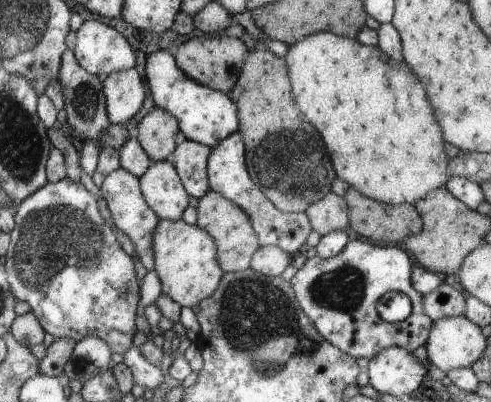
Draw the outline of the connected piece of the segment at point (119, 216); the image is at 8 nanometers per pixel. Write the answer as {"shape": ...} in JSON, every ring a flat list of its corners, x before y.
{"shape":[[120,167,105,176,100,188,101,196,106,200,111,216,114,219,113,222,133,242,138,260,148,271,154,270,155,260,152,252,152,239,154,229,161,220,144,200,139,178]]}

